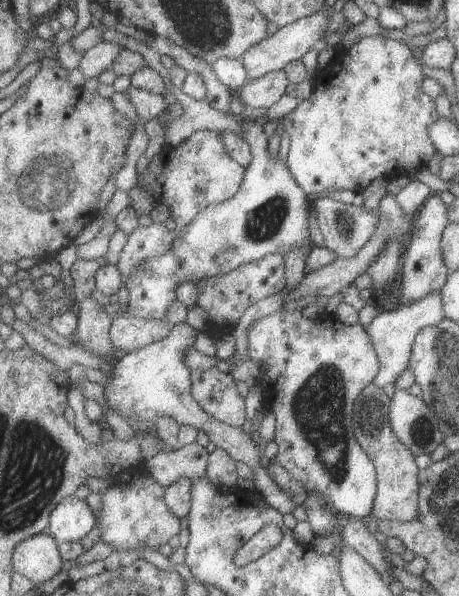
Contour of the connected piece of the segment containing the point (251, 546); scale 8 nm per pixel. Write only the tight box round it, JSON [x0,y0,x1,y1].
[235,525,283,566]

